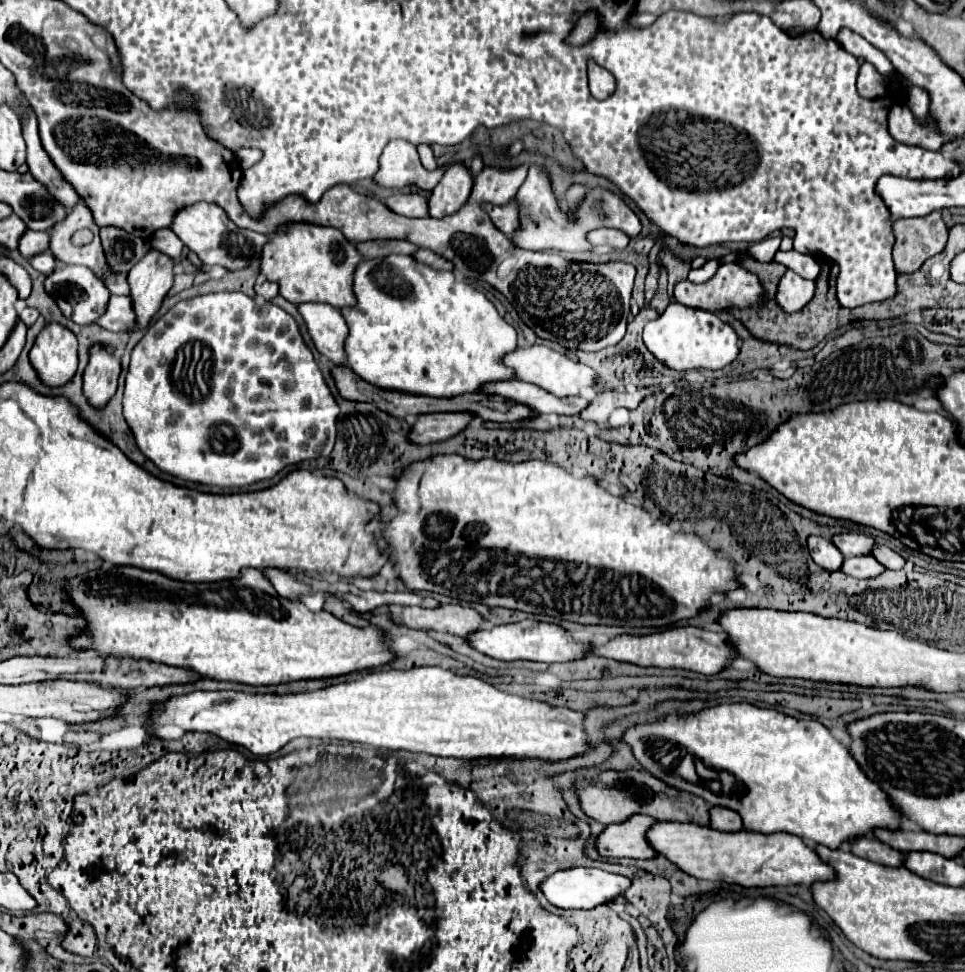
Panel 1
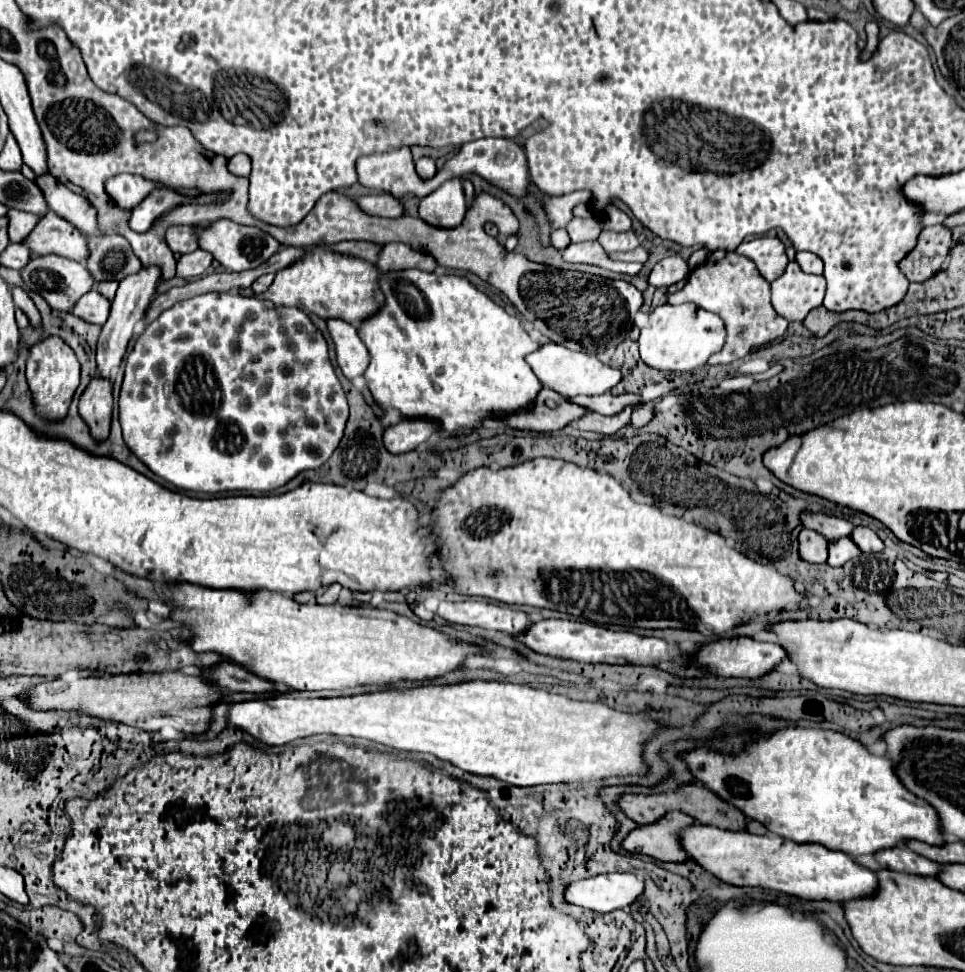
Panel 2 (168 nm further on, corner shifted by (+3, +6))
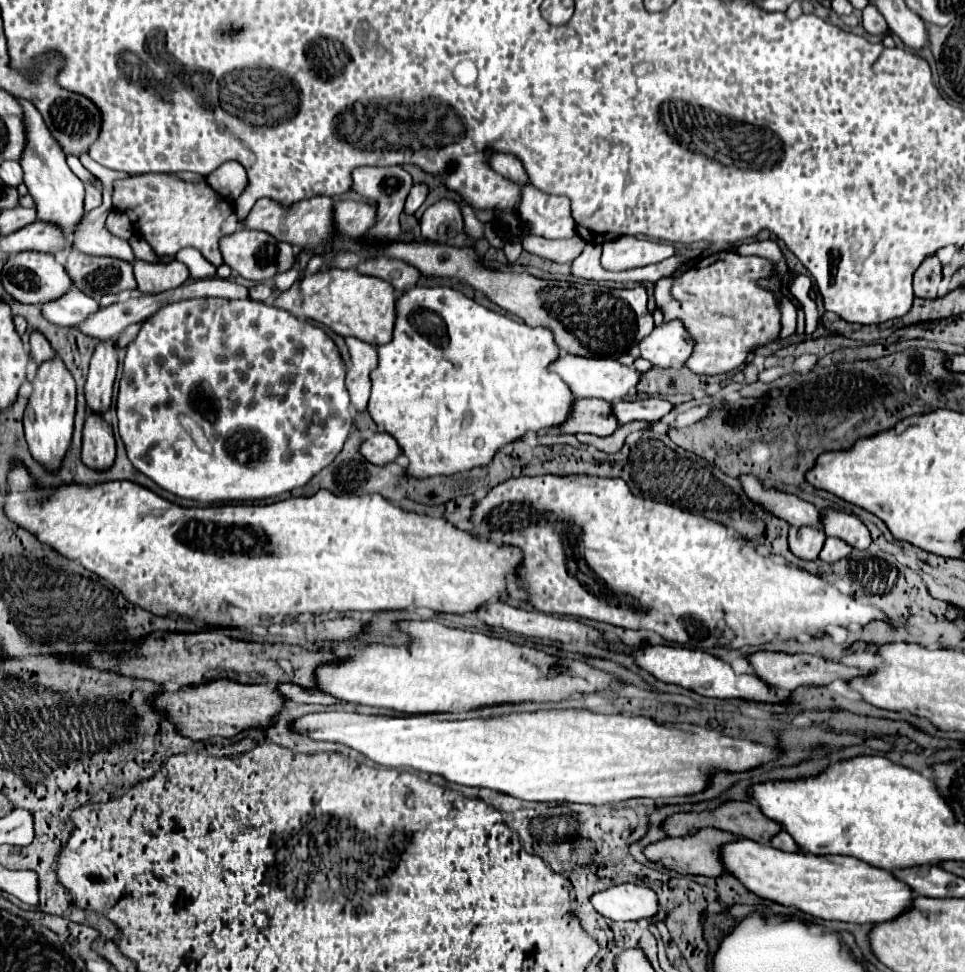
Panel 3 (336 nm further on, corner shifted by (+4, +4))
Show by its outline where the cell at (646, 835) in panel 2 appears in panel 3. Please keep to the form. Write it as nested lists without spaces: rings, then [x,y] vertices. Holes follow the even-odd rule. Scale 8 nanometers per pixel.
[[[706,829],[706,831],[700,831],[698,835],[692,835],[692,837],[668,837],[664,841],[654,843],[654,845],[648,845],[644,849],[644,853],[650,861],[660,863],[666,869],[672,869],[672,871],[682,873],[682,875],[722,877],[728,871],[726,871],[724,863],[720,861],[720,849],[726,843],[732,843],[732,841],[738,841],[738,837],[730,835],[730,833],[724,833],[724,831],[718,831],[718,829]]]

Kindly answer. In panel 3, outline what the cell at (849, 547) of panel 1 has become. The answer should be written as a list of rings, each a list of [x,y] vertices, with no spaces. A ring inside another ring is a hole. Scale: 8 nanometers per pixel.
[[[740,475],[740,483],[746,497],[754,505],[760,505],[766,513],[786,521],[788,525],[794,525],[794,527],[820,525],[818,509],[812,503],[802,501],[792,493],[784,493],[774,487],[764,487],[764,483],[752,475]]]

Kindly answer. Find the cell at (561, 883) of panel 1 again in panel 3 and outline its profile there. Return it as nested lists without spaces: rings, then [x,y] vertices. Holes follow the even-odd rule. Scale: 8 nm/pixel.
[[[624,883],[592,897],[594,909],[612,921],[650,919],[658,913],[658,897],[652,889]]]

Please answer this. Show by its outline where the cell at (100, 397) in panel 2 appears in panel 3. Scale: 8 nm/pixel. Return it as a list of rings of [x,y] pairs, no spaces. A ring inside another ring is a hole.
[[[88,413],[82,439],[82,463],[90,469],[106,471],[112,467],[114,459],[116,459],[116,445],[112,429],[102,417]]]

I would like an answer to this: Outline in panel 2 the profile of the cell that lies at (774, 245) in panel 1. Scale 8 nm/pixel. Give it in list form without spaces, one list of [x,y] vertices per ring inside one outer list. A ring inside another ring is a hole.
[[[757,237],[751,241],[743,241],[735,249],[735,253],[751,259],[767,281],[773,281],[775,277],[783,275],[783,269],[789,263],[785,247],[777,237]]]

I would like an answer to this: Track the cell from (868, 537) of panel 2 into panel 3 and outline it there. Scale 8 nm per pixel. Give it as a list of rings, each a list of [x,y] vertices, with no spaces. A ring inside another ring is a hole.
[[[832,507],[822,509],[820,523],[828,537],[838,537],[856,549],[868,549],[868,545],[872,541],[870,531],[858,517],[842,513],[838,509],[832,509]]]

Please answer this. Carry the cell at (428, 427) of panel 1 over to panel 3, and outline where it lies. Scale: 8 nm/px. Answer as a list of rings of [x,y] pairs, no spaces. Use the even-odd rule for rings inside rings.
[[[376,433],[360,445],[360,455],[372,465],[386,465],[392,463],[402,455],[398,443],[388,433]]]

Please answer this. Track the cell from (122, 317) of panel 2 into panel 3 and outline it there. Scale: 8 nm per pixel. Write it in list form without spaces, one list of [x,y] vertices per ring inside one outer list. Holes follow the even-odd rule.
[[[102,341],[98,343],[94,357],[90,361],[90,373],[84,385],[84,395],[88,409],[96,415],[104,415],[110,409],[112,387],[116,379],[116,343]]]

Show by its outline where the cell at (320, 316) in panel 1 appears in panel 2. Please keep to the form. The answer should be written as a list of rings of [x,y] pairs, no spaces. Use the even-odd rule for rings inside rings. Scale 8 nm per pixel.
[[[329,319],[327,329],[335,343],[337,365],[341,367],[343,375],[347,379],[363,375],[363,371],[367,369],[367,349],[359,339],[357,329],[341,319]]]

